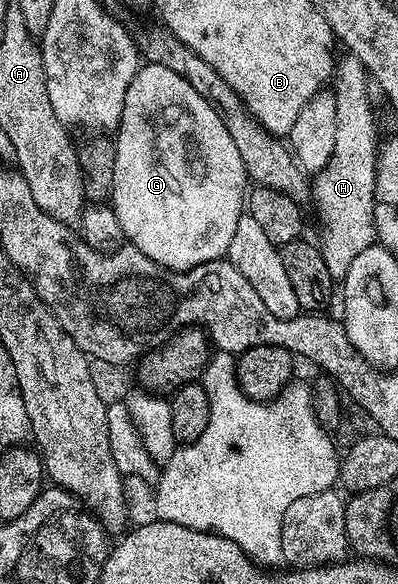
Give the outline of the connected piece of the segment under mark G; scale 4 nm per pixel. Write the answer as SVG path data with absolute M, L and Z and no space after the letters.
M145 64L137 71L127 88L127 96L123 100L123 116L115 131L115 172L113 173L113 193L111 205L115 216L119 216L119 228L123 228L125 242L139 248L143 256L151 256L155 264L168 270L190 270L204 262L215 262L224 259L229 252L231 236L235 236L235 224L239 224L241 215L247 206L247 175L243 168L243 159L239 157L239 148L235 148L235 140L227 128L223 128L223 120L219 120L219 112L183 80L171 72L171 68L163 68L159 64Z

